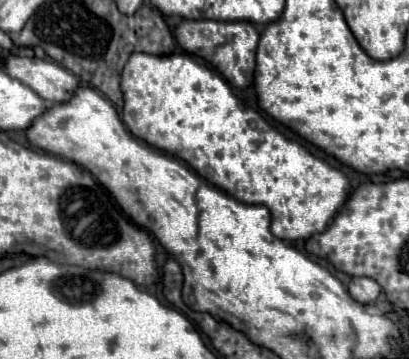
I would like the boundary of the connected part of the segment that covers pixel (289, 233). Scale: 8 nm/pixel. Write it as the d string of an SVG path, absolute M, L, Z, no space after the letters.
M133 53L121 73L121 93L125 99L121 115L123 123L137 139L143 139L149 145L189 163L199 177L219 187L233 199L265 205L271 211L271 233L279 239L309 239L313 233L325 231L333 215L345 203L349 181L341 171L311 155L303 145L287 141L255 109L243 105L243 101L233 95L227 81L188 54L159 57Z

